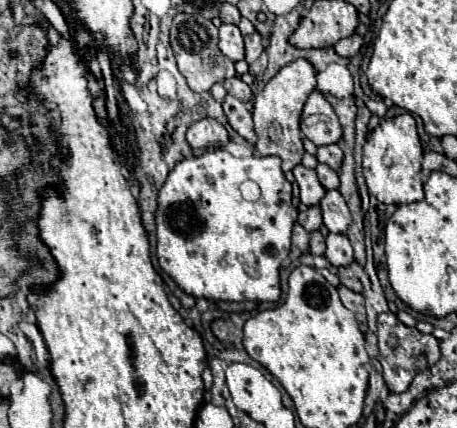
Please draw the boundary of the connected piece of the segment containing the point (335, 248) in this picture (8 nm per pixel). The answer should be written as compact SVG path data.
M328 234L326 236L326 258L332 266L348 266L354 260L352 244L346 234Z

